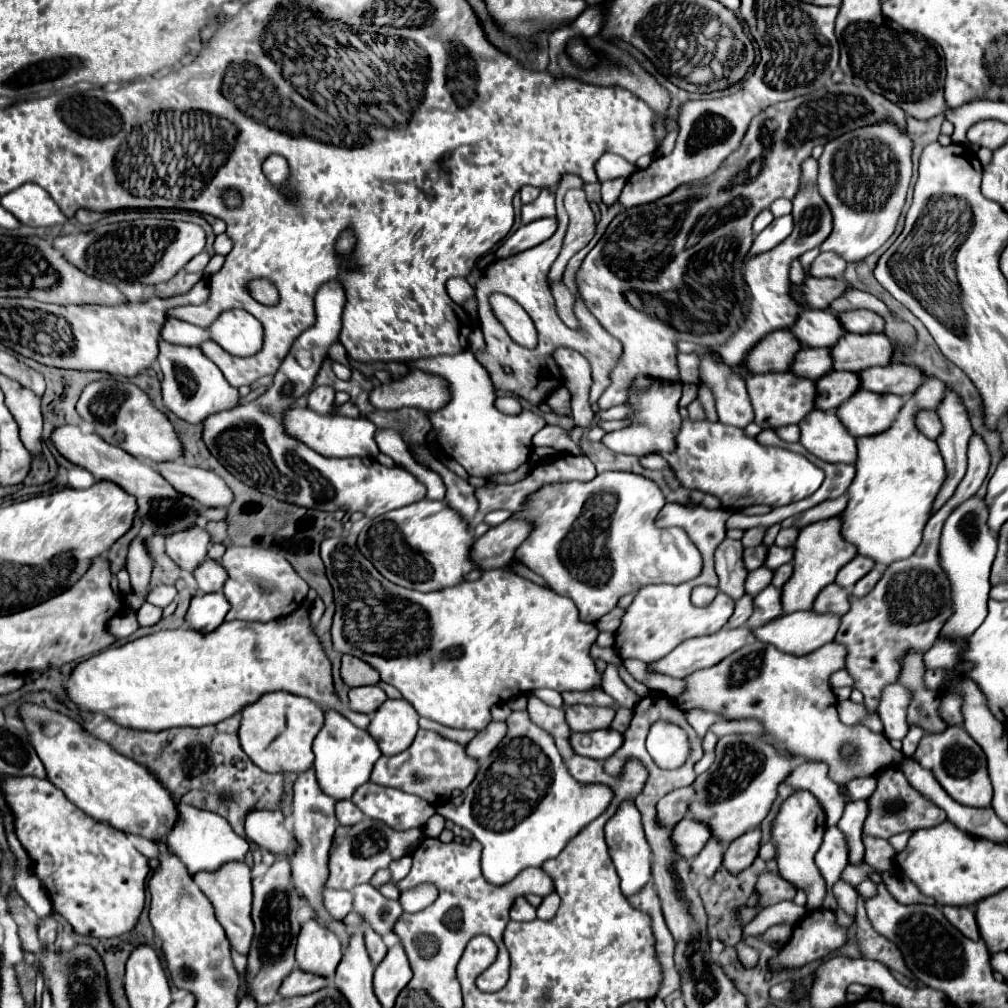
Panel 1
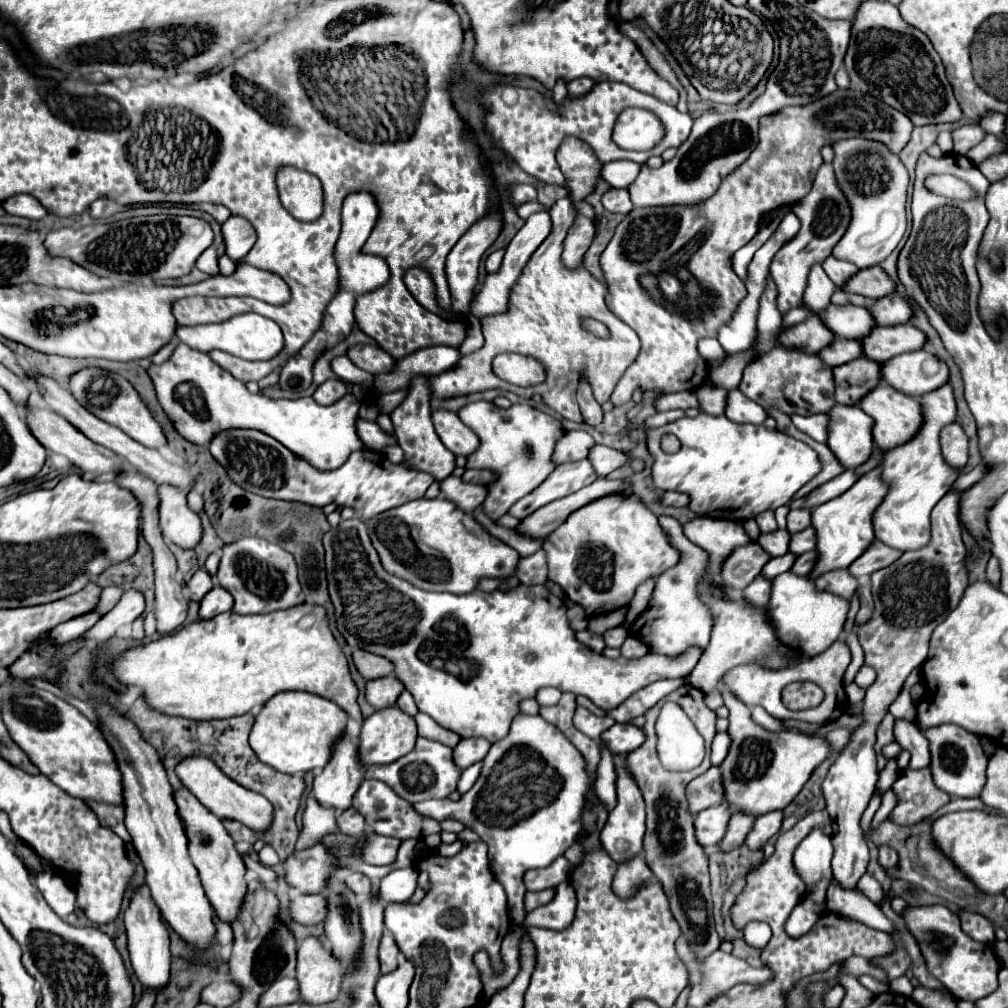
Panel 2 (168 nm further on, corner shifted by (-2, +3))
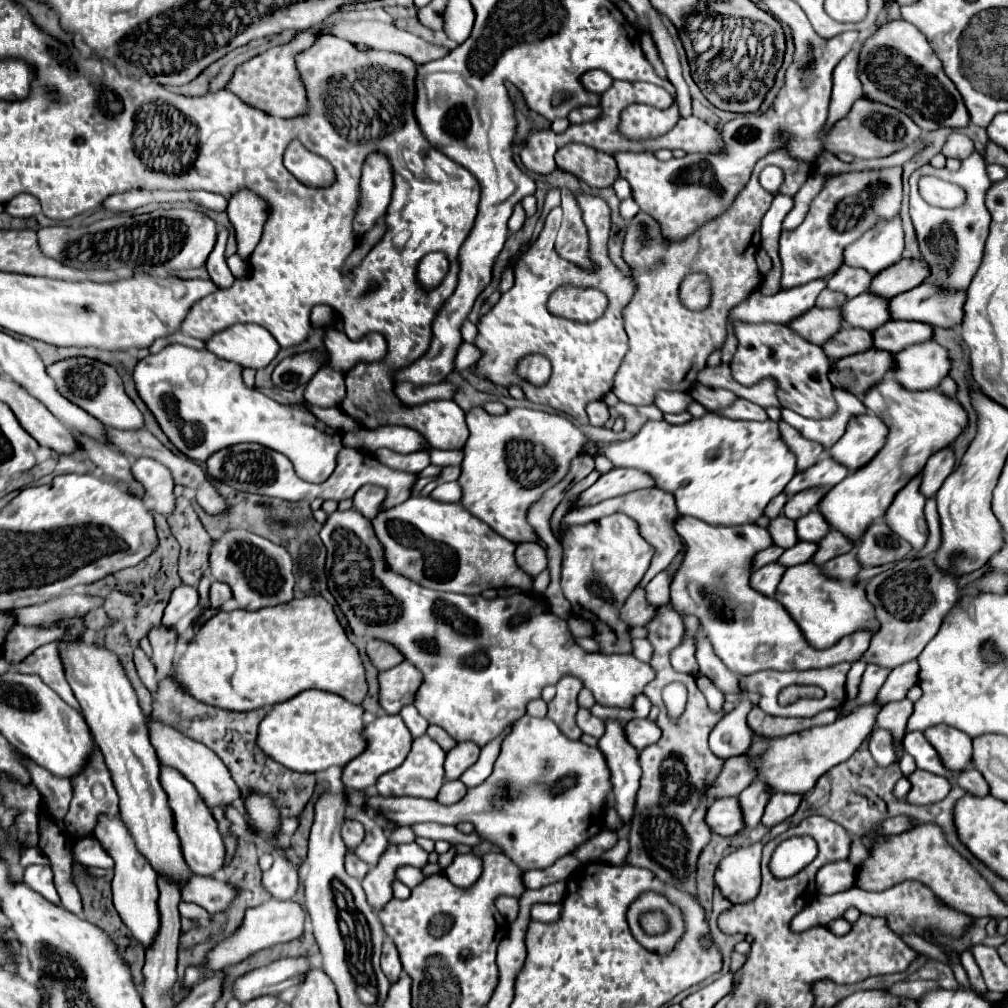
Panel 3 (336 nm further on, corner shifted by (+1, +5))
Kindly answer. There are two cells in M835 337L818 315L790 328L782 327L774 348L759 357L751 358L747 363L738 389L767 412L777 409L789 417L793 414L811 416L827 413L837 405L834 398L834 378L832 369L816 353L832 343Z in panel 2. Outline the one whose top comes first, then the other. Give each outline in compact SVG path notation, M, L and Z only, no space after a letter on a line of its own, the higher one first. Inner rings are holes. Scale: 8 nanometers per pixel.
M813 315L804 322L780 329L777 343L789 349L802 349L805 353L822 351L836 336L822 322L821 317Z
M780 344L774 345L773 349L759 357L751 358L743 370L738 389L767 412L777 409L789 417L793 414L811 416L827 413L837 405L832 369L821 361L818 354L805 353L802 349L789 349Z

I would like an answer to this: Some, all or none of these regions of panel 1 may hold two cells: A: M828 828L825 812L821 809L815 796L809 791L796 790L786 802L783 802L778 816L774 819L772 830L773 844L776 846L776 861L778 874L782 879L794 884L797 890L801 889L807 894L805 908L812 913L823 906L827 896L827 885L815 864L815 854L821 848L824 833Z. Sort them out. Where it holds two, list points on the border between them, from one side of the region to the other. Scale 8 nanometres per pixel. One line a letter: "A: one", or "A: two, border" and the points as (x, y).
A: one

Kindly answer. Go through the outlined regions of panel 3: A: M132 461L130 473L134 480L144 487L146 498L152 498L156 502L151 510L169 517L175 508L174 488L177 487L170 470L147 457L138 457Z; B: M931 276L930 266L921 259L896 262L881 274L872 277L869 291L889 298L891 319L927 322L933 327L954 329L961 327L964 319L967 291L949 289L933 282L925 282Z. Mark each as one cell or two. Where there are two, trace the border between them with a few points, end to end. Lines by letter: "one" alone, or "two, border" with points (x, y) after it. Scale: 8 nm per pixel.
A: one
B: two, border (925, 282), (898, 293), (890, 299)

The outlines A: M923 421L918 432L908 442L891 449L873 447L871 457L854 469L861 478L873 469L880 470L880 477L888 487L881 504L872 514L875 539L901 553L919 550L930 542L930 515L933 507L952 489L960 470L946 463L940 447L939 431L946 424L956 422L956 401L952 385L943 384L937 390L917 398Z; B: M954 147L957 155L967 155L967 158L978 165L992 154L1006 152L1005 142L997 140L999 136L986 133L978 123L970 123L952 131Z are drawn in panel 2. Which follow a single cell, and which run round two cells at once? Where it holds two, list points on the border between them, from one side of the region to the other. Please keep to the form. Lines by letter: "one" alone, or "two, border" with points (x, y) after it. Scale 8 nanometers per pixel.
A: one
B: two, border (986, 133), (985, 137), (976, 143), (966, 154)

